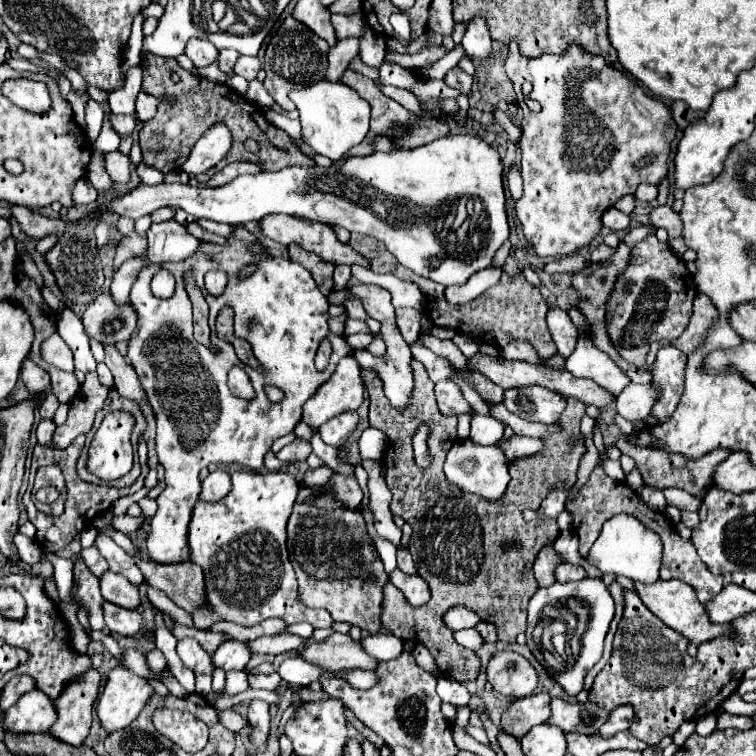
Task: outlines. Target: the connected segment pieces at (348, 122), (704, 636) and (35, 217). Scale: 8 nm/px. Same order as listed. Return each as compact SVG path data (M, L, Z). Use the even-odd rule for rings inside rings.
M321 80L303 90L291 90L289 98L299 110L301 136L317 152L331 160L343 158L353 146L361 144L369 132L371 106L349 86L341 82Z
M657 580L655 584L641 584L635 582L637 594L641 596L643 604L659 618L663 620L669 628L681 632L687 640L689 640L689 654L695 656L697 646L707 642L707 640L715 640L719 636L733 636L733 628L731 624L713 624L707 616L707 608L699 602L699 598L695 596L695 590L681 582L681 580Z
M11 206L11 214L19 220L21 228L27 232L29 238L43 238L51 232L59 232L63 234L65 224L63 220L49 220L37 212L31 212L29 208L23 206Z

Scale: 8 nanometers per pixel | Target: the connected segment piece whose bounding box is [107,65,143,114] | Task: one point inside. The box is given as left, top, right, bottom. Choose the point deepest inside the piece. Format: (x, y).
(122, 101)

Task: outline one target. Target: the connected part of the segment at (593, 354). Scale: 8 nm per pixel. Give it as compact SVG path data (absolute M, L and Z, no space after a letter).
M579 338L577 348L567 358L565 366L574 376L589 378L615 396L631 383L619 366L606 353L595 348L589 338Z

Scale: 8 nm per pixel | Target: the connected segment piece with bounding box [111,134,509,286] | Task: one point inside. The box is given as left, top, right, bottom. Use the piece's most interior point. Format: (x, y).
(440, 209)

